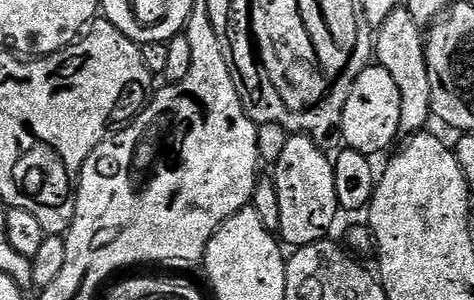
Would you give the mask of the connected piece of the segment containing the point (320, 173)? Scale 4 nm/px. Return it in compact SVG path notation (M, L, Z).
M303 133L289 134L286 141L286 149L282 152L282 157L274 165L274 178L278 189L278 217L280 218L279 238L285 244L289 243L289 248L295 249L305 247L311 243L317 243L319 239L325 238L329 234L328 230L336 223L336 215L340 211L338 193L334 193L334 169L333 160L324 156L324 151L317 140Z

